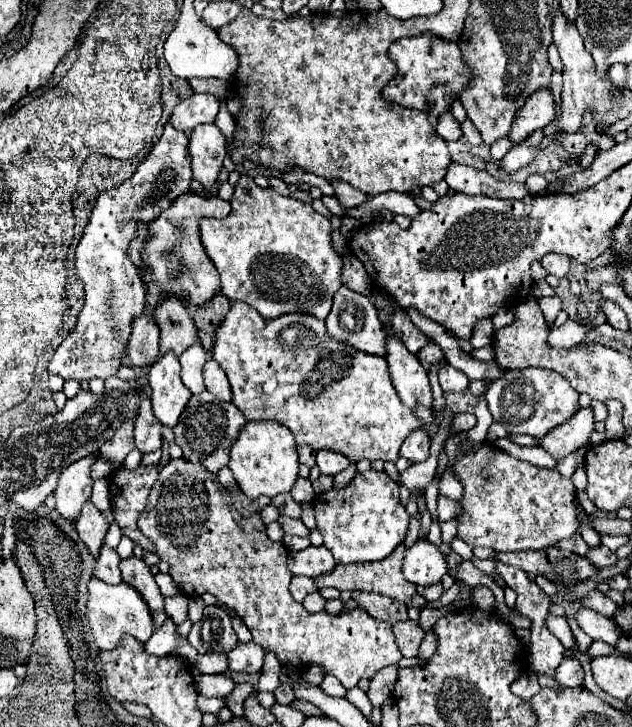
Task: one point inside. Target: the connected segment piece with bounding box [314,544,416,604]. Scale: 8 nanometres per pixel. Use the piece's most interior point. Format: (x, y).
(385, 577)

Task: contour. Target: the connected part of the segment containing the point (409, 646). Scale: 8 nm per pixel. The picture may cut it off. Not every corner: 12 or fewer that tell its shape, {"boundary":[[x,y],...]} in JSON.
{"boundary":[[406,620],[392,626],[402,656],[418,656],[426,632]]}

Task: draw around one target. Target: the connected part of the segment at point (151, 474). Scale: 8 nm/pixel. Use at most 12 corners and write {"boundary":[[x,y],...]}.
{"boundary":[[156,466],[120,468],[108,478],[112,512],[124,536],[150,552],[136,522],[146,508]]}

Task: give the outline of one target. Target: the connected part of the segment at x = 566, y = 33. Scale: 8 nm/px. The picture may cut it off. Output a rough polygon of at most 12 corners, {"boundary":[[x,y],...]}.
{"boundary":[[560,8],[552,36],[564,70],[560,120],[542,132],[580,132],[614,108],[612,80]]}

